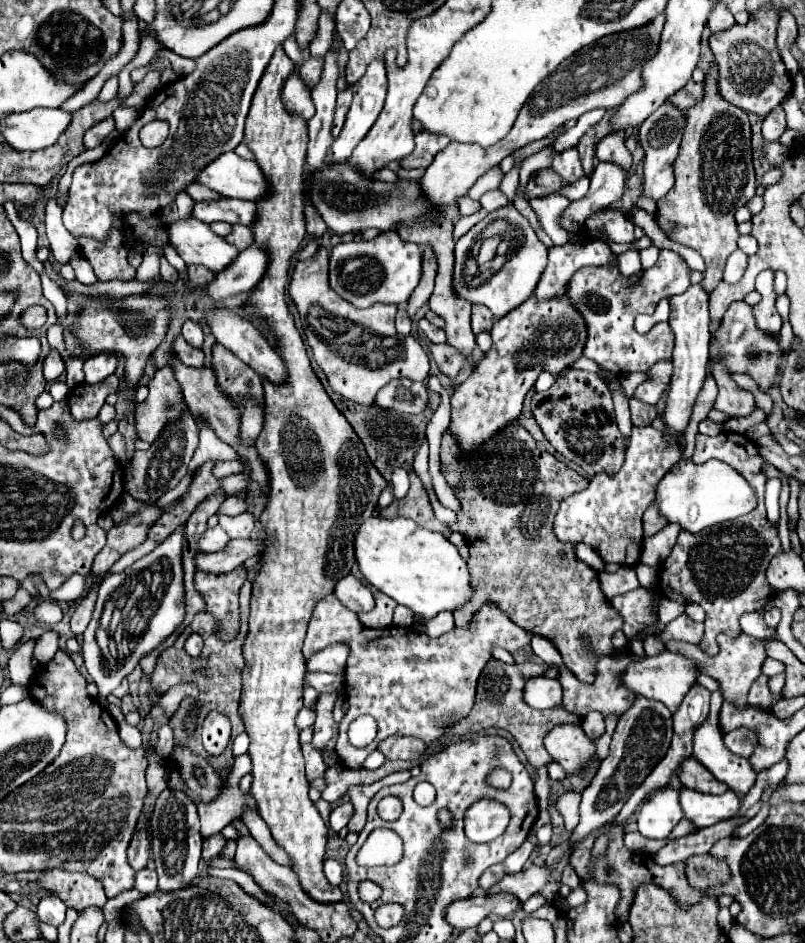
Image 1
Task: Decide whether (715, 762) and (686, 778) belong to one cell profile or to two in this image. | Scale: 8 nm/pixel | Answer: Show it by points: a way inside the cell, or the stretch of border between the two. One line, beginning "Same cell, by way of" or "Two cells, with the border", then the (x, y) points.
Two cells, with the border (692, 756), (701, 765), (704, 765), (714, 775), (714, 778), (726, 783), (726, 786), (729, 786), (729, 790)

